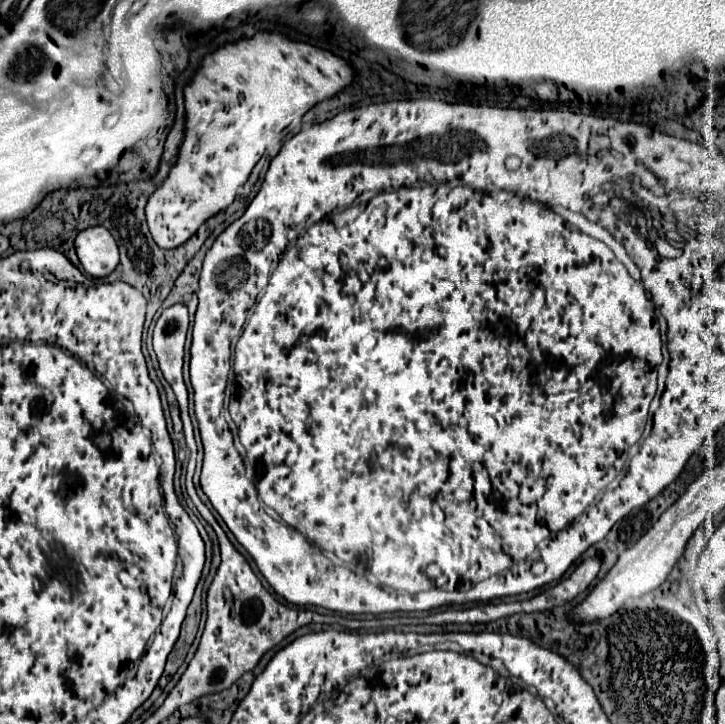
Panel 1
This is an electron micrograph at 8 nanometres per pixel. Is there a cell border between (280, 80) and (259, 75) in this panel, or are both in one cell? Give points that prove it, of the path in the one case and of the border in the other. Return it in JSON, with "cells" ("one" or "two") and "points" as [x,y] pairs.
{"cells":"one","points":[[269,80]]}

